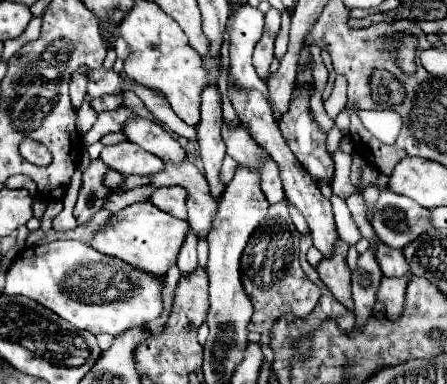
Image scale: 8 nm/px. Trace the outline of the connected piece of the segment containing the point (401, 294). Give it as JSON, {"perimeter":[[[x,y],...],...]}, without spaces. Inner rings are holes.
{"perimeter":[[[411,274],[403,276],[403,278],[383,278],[377,298],[387,306],[387,316],[391,320],[399,320],[399,314],[403,312],[403,304],[405,304],[405,288],[411,280]]]}

